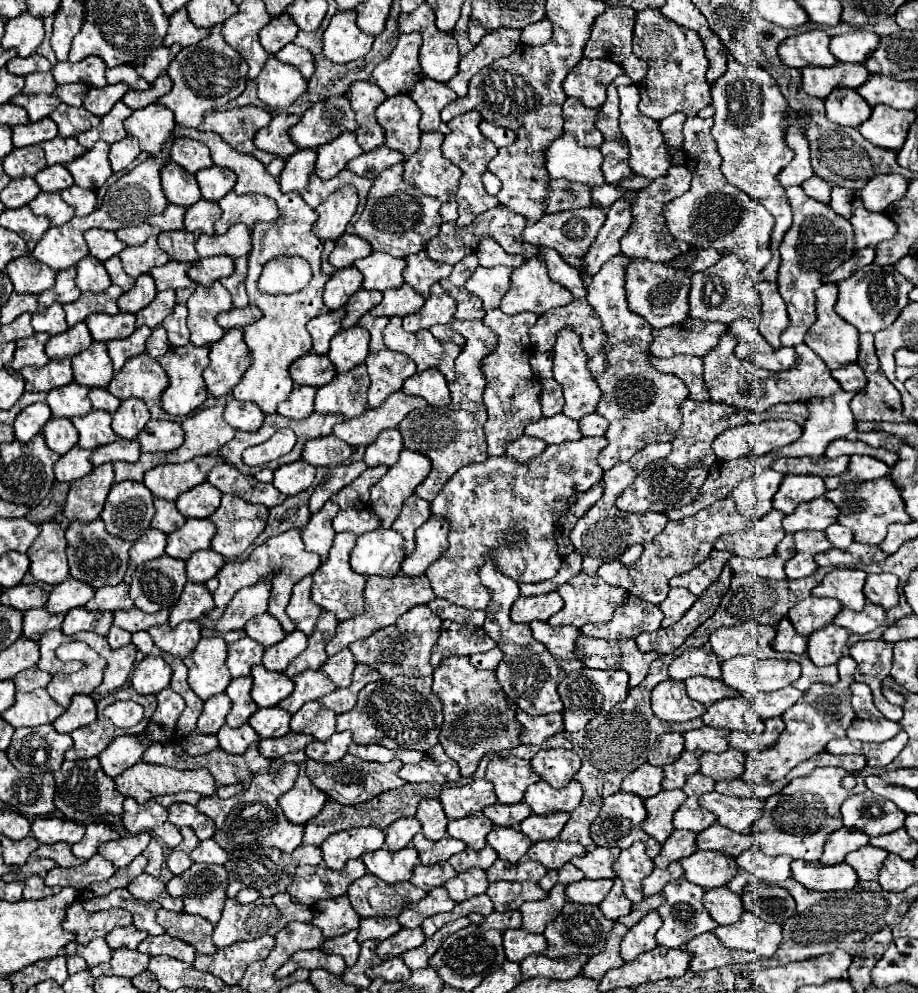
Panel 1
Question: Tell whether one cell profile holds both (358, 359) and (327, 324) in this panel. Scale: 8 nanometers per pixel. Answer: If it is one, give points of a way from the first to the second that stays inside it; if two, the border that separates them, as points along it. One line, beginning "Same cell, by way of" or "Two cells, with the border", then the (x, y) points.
Two cells, with the border (327, 355), (328, 351), (330, 350), (330, 341), (336, 336), (336, 333), (339, 333), (341, 331), (341, 328)

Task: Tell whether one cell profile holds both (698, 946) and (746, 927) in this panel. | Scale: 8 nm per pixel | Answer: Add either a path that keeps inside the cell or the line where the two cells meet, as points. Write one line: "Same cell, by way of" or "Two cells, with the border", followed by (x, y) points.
Two cells, with the border (714, 932), (716, 937), (730, 949), (741, 949), (756, 953)

